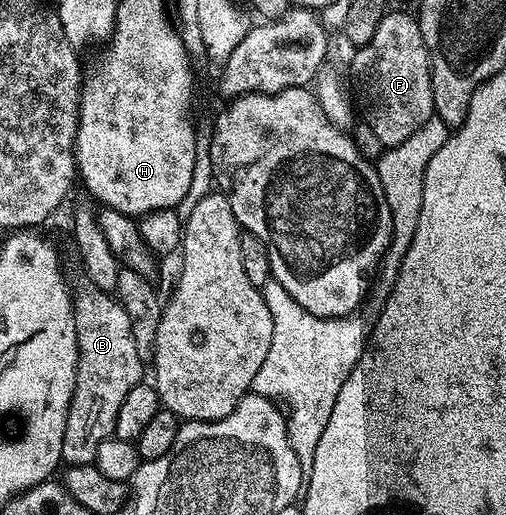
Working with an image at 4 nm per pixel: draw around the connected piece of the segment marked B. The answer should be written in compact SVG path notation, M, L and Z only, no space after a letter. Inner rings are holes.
M78 290L73 300L73 316L77 334L77 376L73 396L69 402L67 425L63 429L63 449L61 450L62 460L69 465L94 462L99 443L114 434L116 417L124 398L143 379L141 377L143 361L139 357L139 349L135 349L135 337L131 333L131 317L127 317L127 309L123 309L120 301L108 290L88 290L81 292Z

